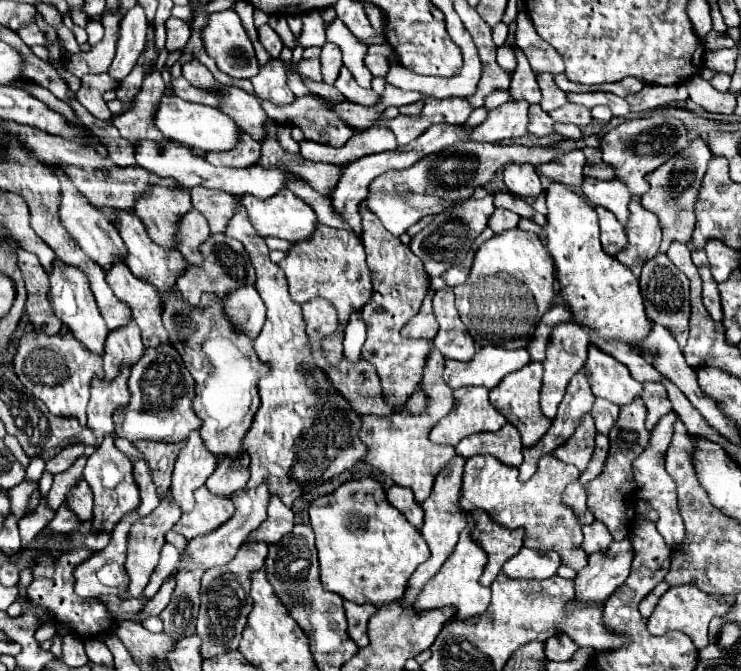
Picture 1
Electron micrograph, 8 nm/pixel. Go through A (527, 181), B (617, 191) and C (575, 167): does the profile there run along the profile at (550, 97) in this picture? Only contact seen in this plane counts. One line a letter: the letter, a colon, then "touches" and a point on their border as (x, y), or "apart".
A: apart
B: apart
C: apart

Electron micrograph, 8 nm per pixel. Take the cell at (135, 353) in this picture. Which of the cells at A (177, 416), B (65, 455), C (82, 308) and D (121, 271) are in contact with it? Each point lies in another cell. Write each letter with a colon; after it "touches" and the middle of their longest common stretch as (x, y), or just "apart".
A: touches (138, 358)
B: apart
C: touches (103, 343)
D: touches (139, 330)

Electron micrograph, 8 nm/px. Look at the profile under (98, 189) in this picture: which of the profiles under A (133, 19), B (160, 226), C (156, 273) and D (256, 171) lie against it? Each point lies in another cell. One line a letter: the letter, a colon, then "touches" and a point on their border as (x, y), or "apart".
A: apart
B: touches (145, 189)
C: touches (124, 207)
D: touches (153, 173)

